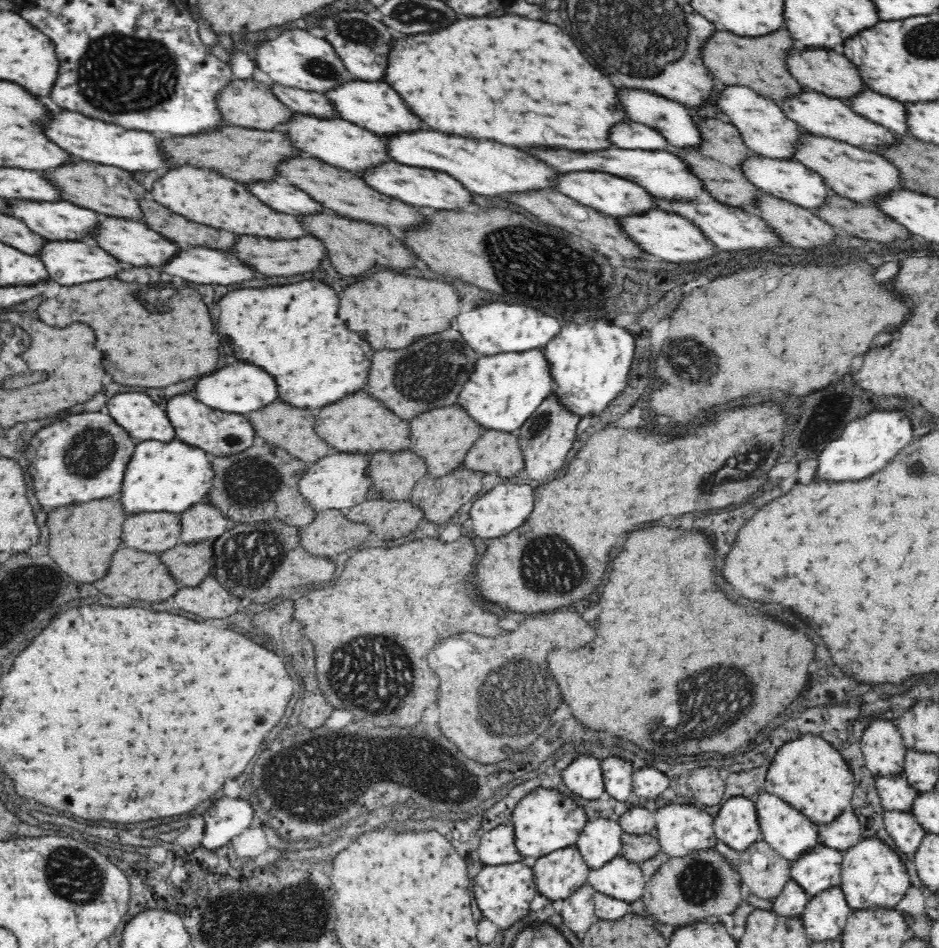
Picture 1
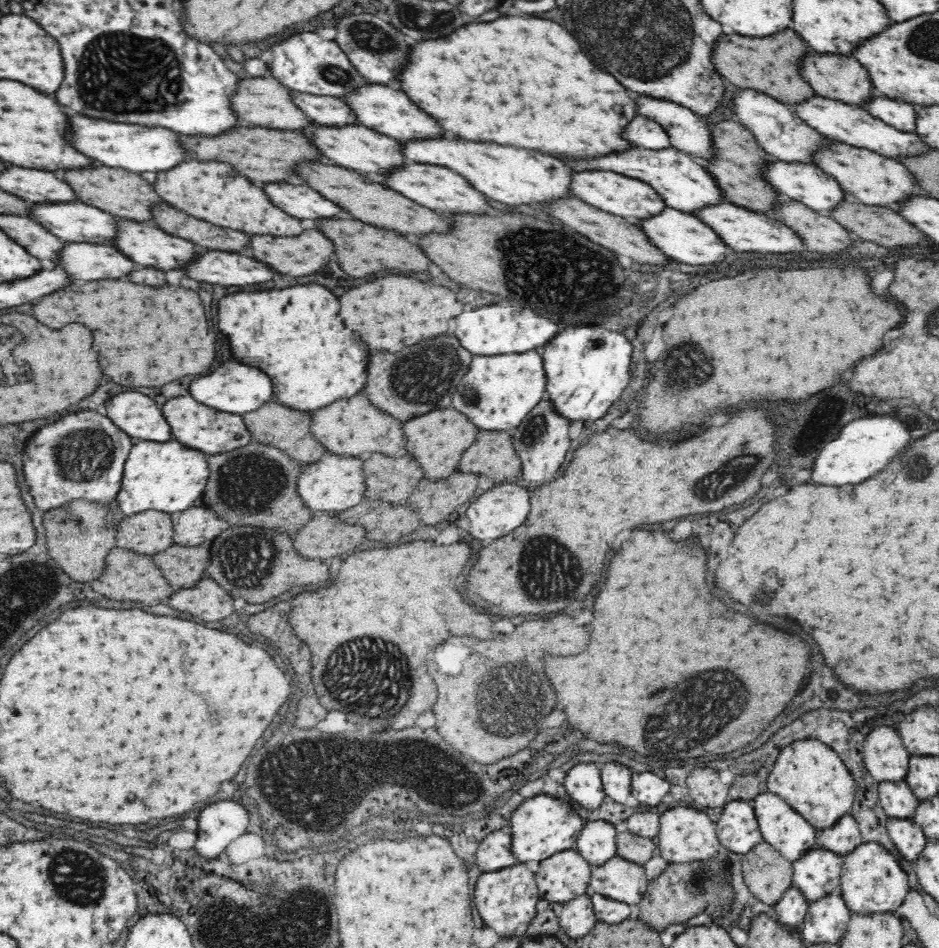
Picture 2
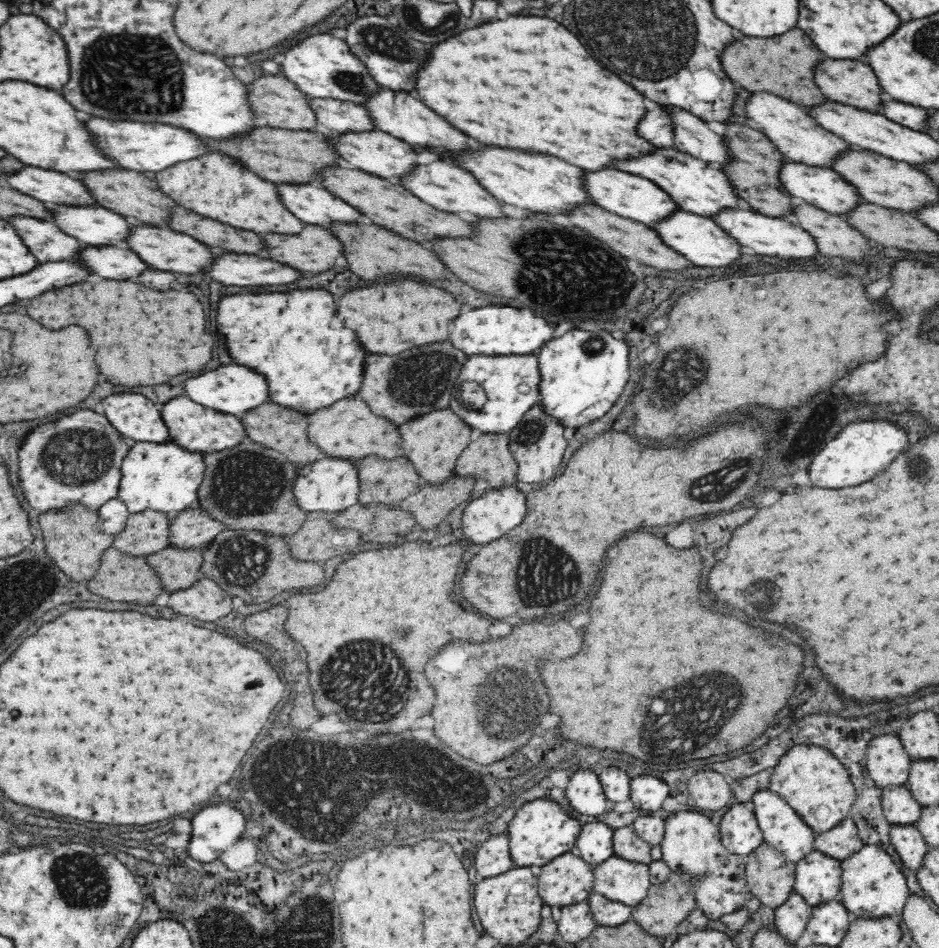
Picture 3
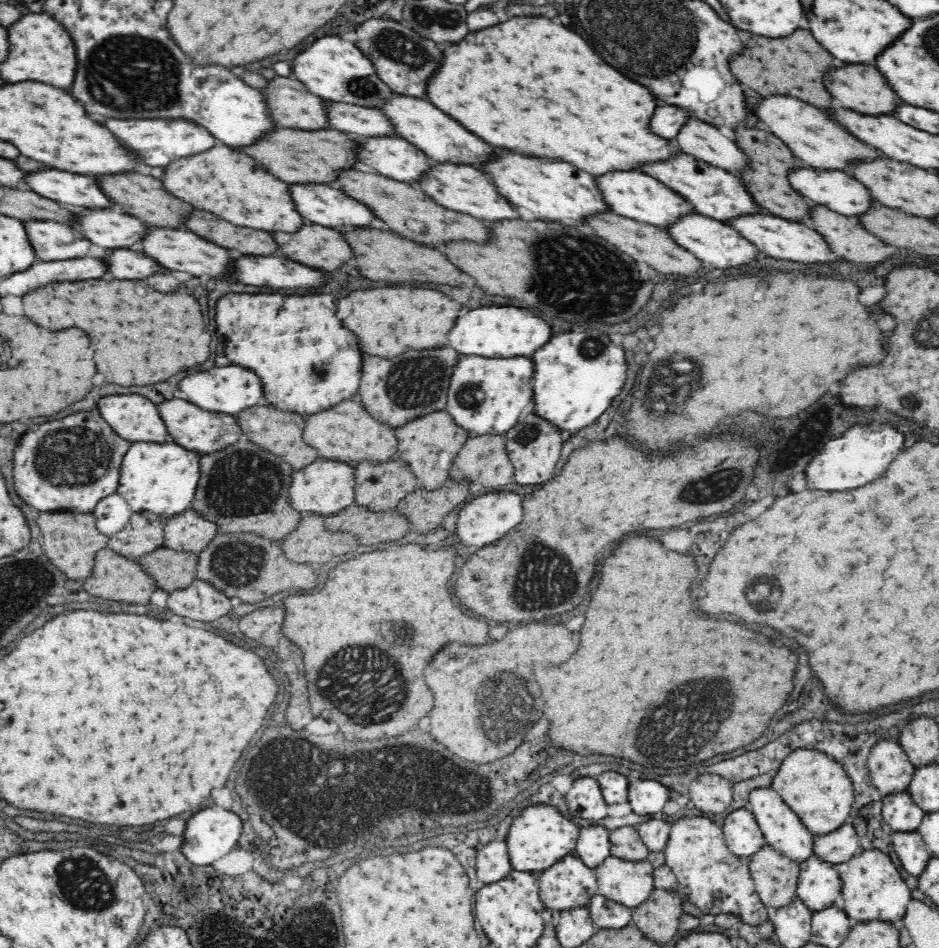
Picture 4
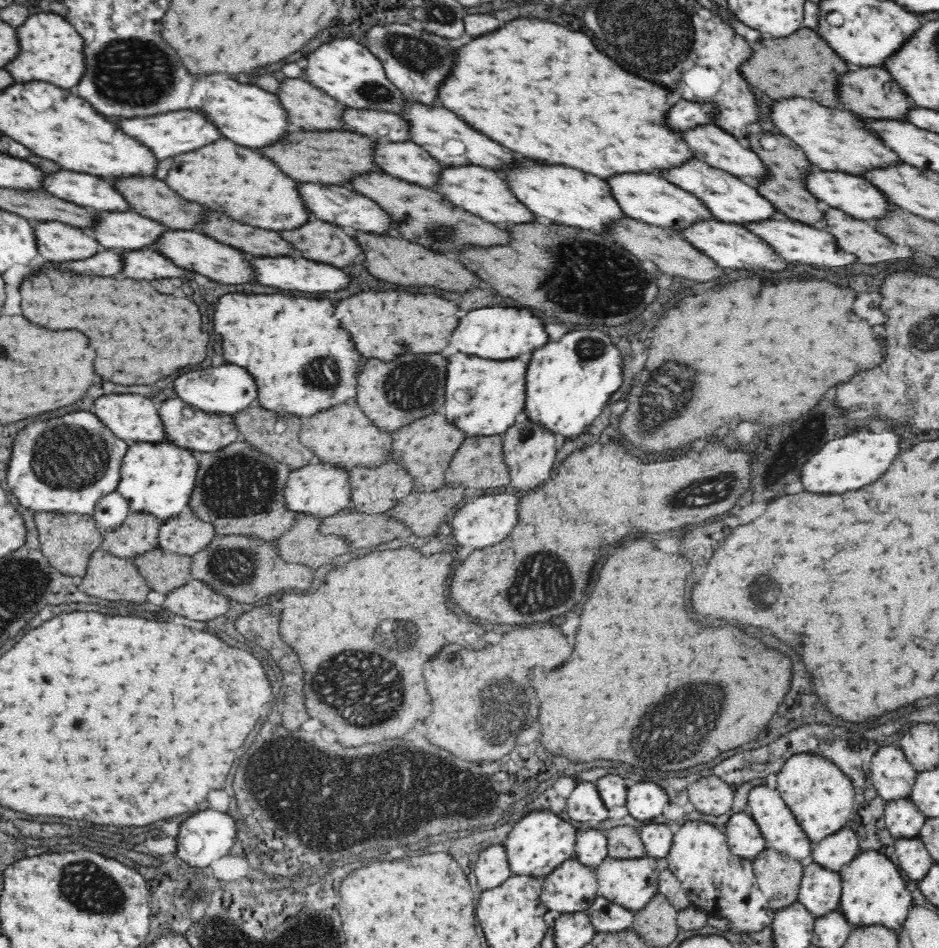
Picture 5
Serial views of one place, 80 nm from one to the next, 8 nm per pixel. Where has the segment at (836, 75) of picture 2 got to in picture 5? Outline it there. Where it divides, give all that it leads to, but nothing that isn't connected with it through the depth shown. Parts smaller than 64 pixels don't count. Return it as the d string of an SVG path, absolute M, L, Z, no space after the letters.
M864 68L858 72L848 72L846 76L842 76L840 83L842 86L838 88L840 102L844 104L844 108L848 108L864 118L876 118L876 120L908 120L910 110L914 108L914 102L910 100L910 96L900 88L900 84L882 68Z

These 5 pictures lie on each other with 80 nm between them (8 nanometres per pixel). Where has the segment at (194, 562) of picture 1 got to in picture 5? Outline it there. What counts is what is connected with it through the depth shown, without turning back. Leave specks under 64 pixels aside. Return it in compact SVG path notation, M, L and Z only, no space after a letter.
M150 550L138 554L134 558L134 566L138 574L146 580L150 590L168 594L170 590L186 584L190 560L190 556L178 556L164 550Z

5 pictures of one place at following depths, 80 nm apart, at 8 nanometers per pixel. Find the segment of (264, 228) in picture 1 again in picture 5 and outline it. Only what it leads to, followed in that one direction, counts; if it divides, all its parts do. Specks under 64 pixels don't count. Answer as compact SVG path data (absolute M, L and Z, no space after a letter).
M220 138L194 152L178 154L166 182L186 200L192 196L192 200L198 200L200 204L208 204L240 222L266 230L292 230L310 220L310 210L302 200L300 184L266 154L240 146L228 138Z

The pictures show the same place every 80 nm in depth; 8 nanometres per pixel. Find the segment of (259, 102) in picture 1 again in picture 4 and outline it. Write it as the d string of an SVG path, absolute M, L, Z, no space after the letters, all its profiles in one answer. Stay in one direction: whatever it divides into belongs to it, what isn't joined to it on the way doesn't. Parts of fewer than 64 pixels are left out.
M277 77L270 80L268 88L262 88L262 93L270 100L270 109L278 112L278 120L284 128L300 129L307 131L318 131L330 129L330 110L331 100L320 97L312 93L306 84L298 80L298 78Z

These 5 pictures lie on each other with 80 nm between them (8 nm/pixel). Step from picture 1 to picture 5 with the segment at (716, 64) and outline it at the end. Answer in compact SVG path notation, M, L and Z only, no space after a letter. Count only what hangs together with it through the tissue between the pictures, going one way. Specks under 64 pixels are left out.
M800 28L798 32L794 32L794 34L786 36L786 38L763 35L761 40L753 43L753 49L754 56L750 58L749 63L742 67L746 80L752 86L755 86L775 101L788 100L788 98L798 98L800 96L800 98L814 98L820 104L826 104L826 106L832 106L832 108L838 106L838 84L842 76L850 72L850 68L848 68L850 64L846 64L842 57L834 52L832 45L828 44L826 40L822 40L822 36L818 32L814 32L810 28Z

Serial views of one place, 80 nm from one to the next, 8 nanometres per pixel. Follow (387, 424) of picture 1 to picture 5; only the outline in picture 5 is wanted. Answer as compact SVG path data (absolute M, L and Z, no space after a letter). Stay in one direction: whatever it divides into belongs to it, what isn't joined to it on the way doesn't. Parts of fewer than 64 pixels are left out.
M340 404L338 408L330 408L304 420L300 442L308 446L320 462L336 464L337 468L348 472L356 467L376 466L382 462L382 456L386 458L390 454L390 434L374 428L370 420L366 420L366 416L360 412L360 408L350 404Z

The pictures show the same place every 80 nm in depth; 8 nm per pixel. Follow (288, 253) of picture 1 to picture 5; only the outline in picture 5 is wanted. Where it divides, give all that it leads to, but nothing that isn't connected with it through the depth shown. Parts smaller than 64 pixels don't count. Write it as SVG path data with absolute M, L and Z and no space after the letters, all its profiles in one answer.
M324 220L308 222L292 232L282 232L282 236L296 244L298 250L304 250L306 258L338 266L352 264L354 258L364 252L362 246L354 238L350 238L340 226Z

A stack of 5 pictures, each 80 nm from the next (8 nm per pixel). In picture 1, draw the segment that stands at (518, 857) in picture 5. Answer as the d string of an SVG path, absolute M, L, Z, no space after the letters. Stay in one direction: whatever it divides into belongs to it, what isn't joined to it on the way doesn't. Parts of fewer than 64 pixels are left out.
M538 788L538 792L534 791L520 799L511 814L514 844L521 859L540 858L562 848L574 846L588 822L586 813L574 800L562 796L558 791L543 788Z

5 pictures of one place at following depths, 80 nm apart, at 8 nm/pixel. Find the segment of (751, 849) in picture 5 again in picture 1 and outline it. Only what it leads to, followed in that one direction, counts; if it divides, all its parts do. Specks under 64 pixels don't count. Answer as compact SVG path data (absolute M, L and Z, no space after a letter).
M743 796L724 801L713 829L717 838L740 853L763 840L754 802Z

